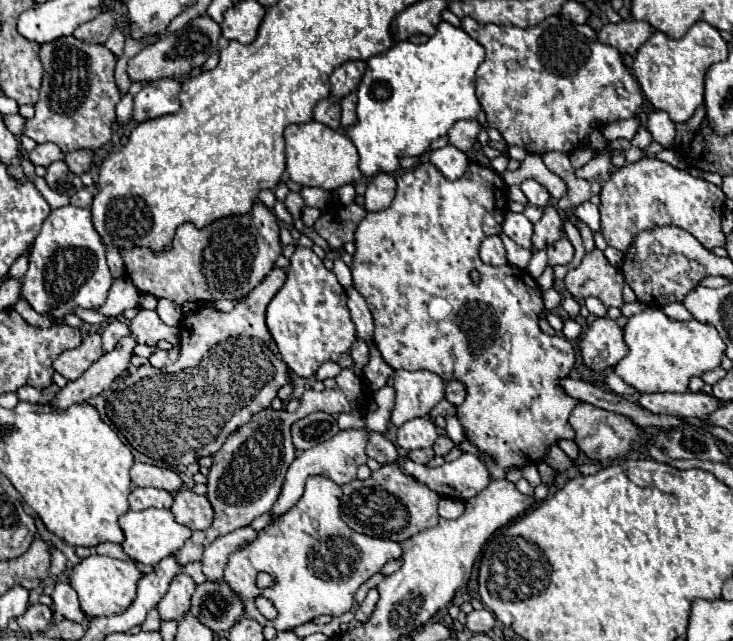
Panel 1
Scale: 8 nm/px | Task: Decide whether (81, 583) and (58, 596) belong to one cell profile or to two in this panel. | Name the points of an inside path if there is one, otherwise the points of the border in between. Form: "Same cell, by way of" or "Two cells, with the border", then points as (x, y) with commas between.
Two cells, with the border (66, 580), (71, 585), (71, 588), (73, 588), (73, 590), (77, 592), (81, 610), (85, 613), (87, 620)

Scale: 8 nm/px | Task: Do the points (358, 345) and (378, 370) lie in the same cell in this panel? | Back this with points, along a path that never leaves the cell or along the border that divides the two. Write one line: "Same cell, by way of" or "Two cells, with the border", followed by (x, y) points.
Two cells, with the border (362, 377), (362, 369), (365, 367), (366, 361), (369, 359), (369, 347), (367, 346), (367, 343)

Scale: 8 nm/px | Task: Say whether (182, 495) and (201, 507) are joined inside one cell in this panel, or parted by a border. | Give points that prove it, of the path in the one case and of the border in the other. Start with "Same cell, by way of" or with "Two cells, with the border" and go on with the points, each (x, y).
Same cell, by way of (190, 501)

